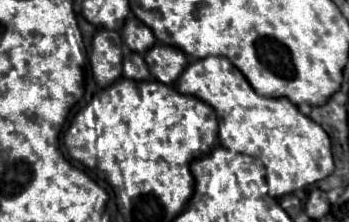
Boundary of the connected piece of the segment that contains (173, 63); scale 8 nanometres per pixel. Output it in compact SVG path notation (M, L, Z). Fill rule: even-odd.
M155 45L145 53L145 63L151 75L163 85L175 85L177 77L187 67L187 57L183 51L169 45Z

